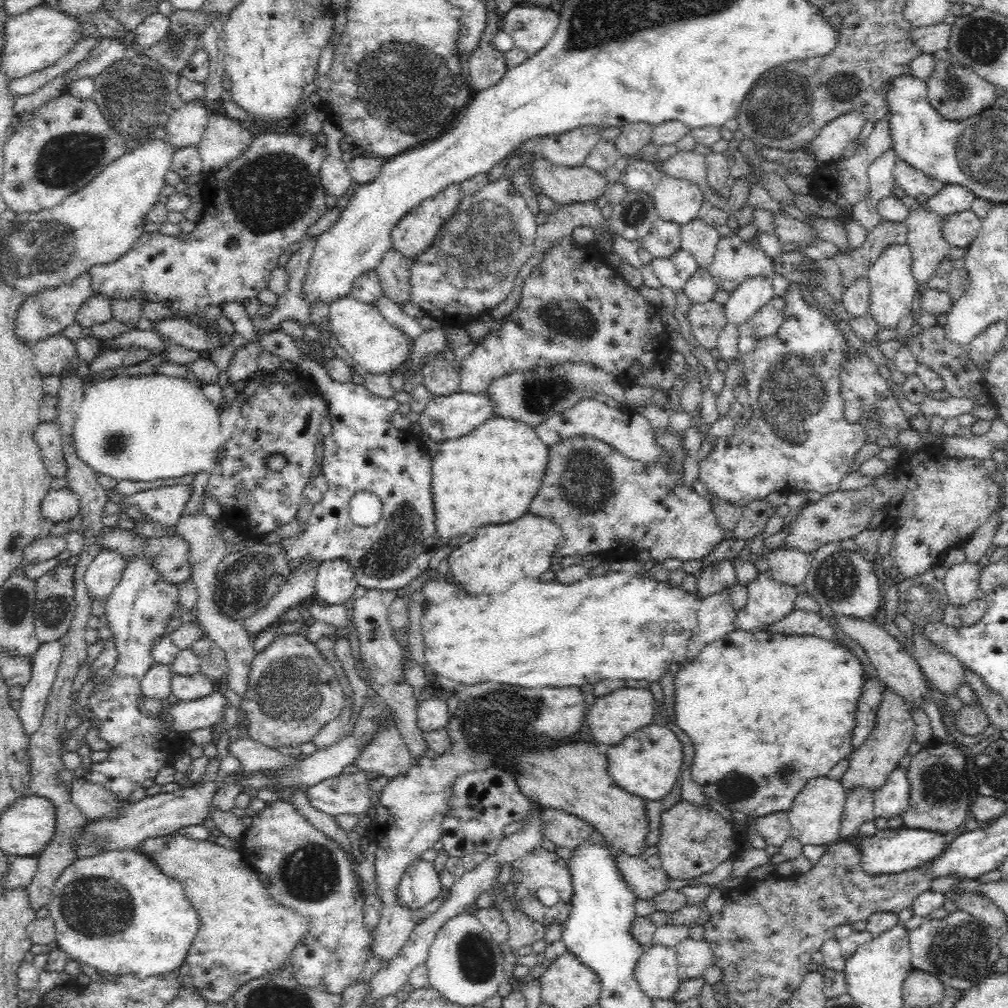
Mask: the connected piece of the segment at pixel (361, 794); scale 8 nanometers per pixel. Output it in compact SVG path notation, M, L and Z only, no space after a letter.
M364 771L333 776L306 790L308 801L320 812L334 816L342 814L368 815L374 792Z

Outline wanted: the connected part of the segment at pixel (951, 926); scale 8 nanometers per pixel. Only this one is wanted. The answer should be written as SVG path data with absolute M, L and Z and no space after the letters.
M966 911L951 912L942 919L925 919L917 928L908 932L911 951L910 965L914 969L937 976L946 988L958 989L959 991L968 990L972 984L976 984L976 980L980 980L994 971L995 964L1001 956L998 940L1003 933L1004 931L974 918Z

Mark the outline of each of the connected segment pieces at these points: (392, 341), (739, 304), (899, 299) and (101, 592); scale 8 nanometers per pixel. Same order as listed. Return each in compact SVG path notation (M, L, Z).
M348 295L330 303L327 311L330 329L336 335L337 343L367 372L388 375L410 358L411 340L396 326L388 323L374 303L363 303Z
M756 276L738 285L725 302L725 315L737 330L746 329L747 320L776 297L773 280Z
M894 244L888 246L868 270L866 278L870 285L869 314L882 331L898 327L900 320L912 310L916 292L921 290L911 270L912 262L912 254L907 244Z
M103 549L85 570L85 585L94 599L106 600L126 568L126 558L114 550Z

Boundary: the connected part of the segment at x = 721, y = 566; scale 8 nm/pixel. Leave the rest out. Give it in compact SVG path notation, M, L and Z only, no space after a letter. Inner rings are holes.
M722 560L701 569L697 575L697 592L703 599L736 584L736 569L732 560Z

